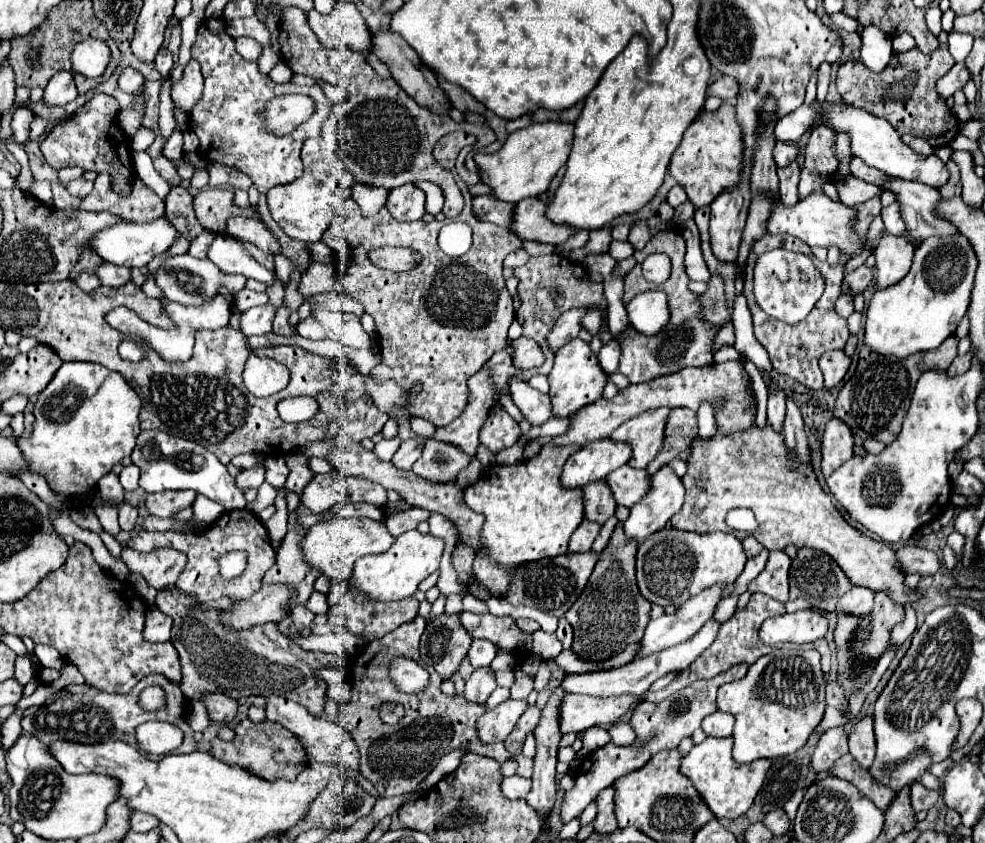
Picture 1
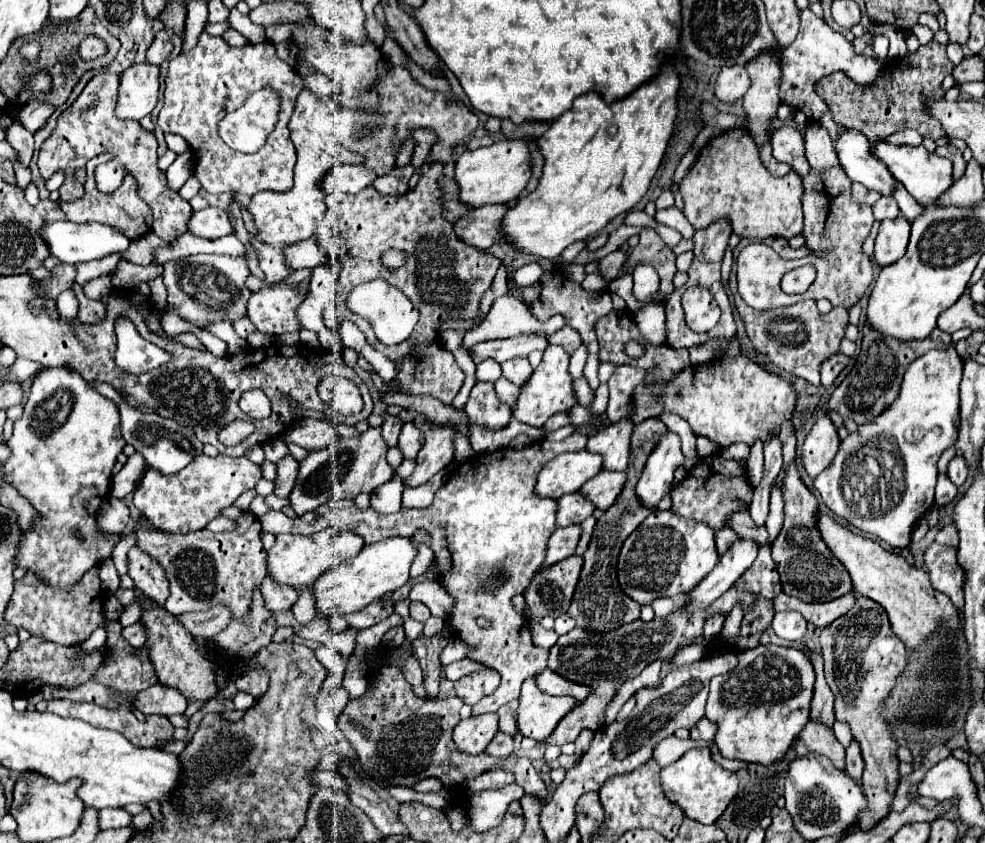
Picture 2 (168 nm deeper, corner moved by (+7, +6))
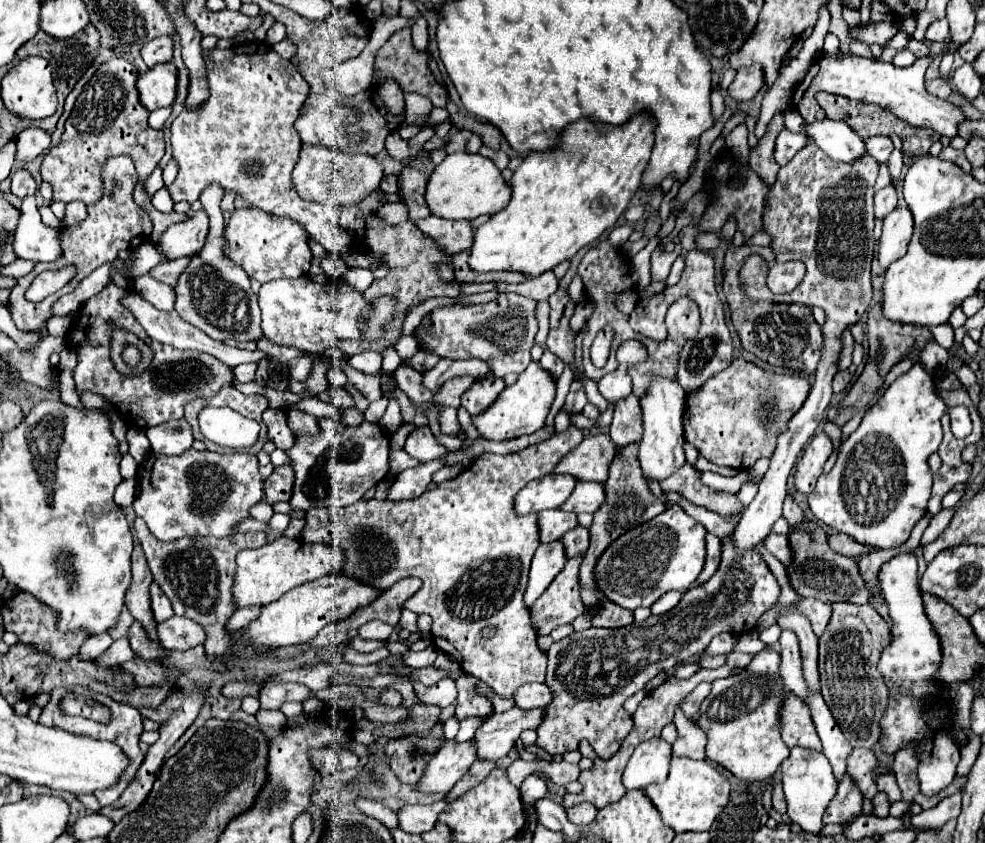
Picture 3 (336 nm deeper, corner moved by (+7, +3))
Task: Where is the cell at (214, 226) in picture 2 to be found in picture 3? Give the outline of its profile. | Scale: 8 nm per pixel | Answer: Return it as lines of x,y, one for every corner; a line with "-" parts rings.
204,209
196,211
194,217
176,223
166,229
166,233
158,239
156,247
168,257
168,261
184,257
184,255
196,255
206,241
208,235
208,215

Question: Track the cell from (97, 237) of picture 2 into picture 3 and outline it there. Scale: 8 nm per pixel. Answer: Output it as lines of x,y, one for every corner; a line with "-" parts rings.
34,197
22,201
22,215
14,233
14,253
16,259
28,261
54,261
62,255
60,233
42,223

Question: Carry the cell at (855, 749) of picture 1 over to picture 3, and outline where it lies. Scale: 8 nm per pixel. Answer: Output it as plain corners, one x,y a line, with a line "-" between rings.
846,775
844,781
838,785
836,799
832,799
828,803
828,809
824,811
824,825
844,823
848,817
860,815
860,813
862,813
862,795

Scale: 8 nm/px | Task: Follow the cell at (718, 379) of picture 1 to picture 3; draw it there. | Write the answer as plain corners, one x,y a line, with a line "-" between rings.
734,359
730,367
710,377
700,391
688,396
684,437
716,465
750,469
760,457
772,457
776,437
784,433
784,425
800,411
808,393
810,383
806,377
770,373
744,359

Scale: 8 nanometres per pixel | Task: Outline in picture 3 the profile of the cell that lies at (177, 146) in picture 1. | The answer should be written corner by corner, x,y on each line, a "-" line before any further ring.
156,167
154,171
152,171
152,175
144,181
144,189
146,189
146,193
148,193
148,197
152,197
158,189
162,189
164,187
164,181
162,181
162,167

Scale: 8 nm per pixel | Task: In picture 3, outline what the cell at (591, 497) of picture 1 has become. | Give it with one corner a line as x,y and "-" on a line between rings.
548,509
544,513
538,513
536,517
540,523
540,541
542,543
558,541
566,531
570,531
578,525
576,513
566,513
560,509

